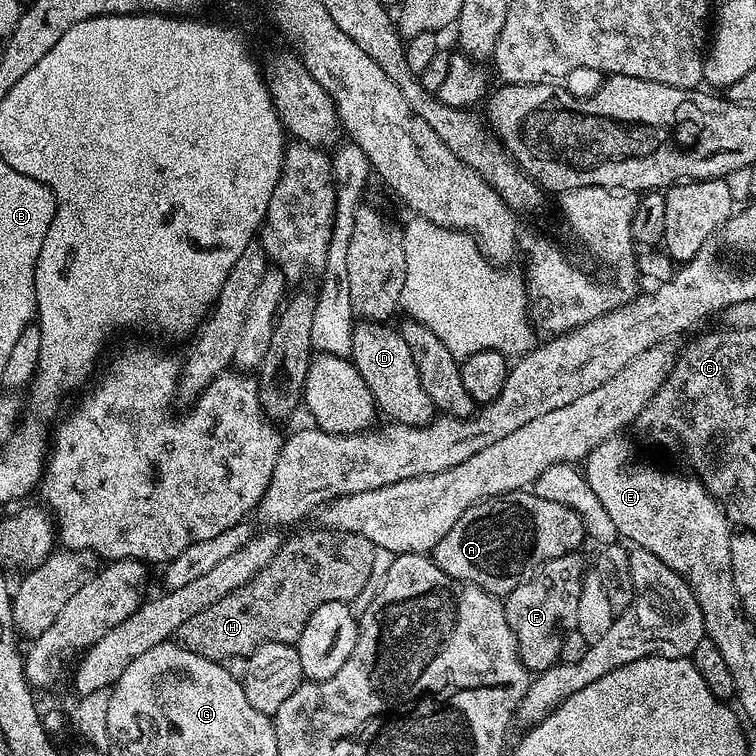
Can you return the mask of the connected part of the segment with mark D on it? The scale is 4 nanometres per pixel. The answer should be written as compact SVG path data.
M364 322L351 329L350 343L352 353L350 359L355 364L366 386L376 400L377 409L384 412L396 424L407 424L409 428L418 428L421 424L429 424L434 419L434 409L430 394L422 390L422 382L418 378L418 370L414 366L414 358L410 348L400 337L399 331L383 332L383 327L372 322Z

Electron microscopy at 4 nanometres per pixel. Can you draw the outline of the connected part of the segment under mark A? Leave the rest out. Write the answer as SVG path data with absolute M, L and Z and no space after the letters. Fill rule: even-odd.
M531 491L504 492L501 496L490 496L487 500L472 504L446 530L434 548L431 549L431 559L436 565L451 576L453 580L462 580L465 584L478 586L484 592L490 592L497 598L507 597L519 586L520 581L531 576L541 564L559 556L566 556L577 551L576 547L586 540L584 523L580 515L558 502L550 502L532 495Z

